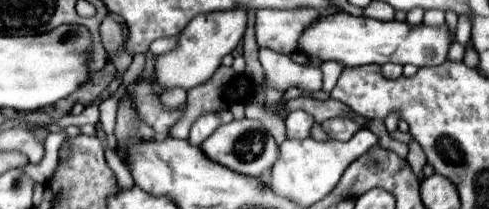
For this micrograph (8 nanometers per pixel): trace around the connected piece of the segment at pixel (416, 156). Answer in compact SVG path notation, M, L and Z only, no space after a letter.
M412 141L412 143L410 143L410 153L408 153L406 161L410 163L410 167L412 167L412 171L416 173L418 181L422 181L422 179L424 179L422 167L426 165L426 157L424 157L424 151L422 151L422 147L420 147L416 141Z

